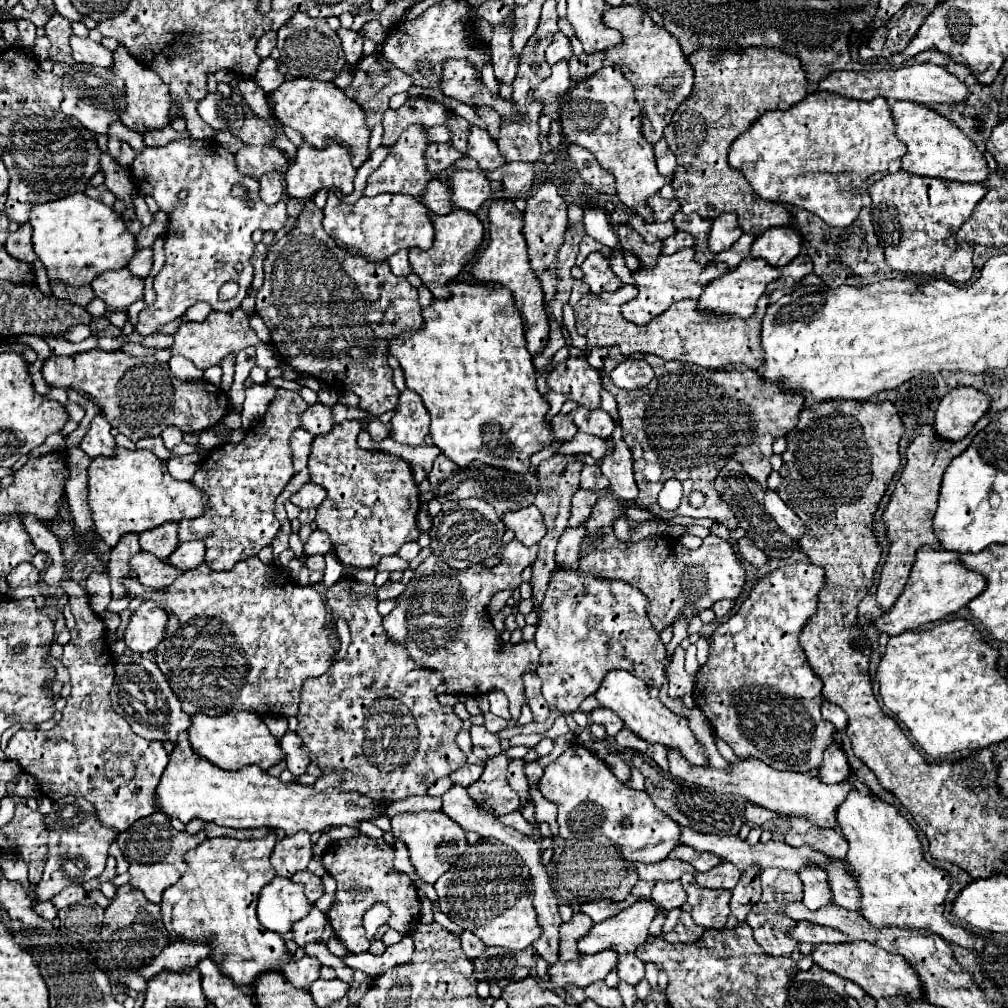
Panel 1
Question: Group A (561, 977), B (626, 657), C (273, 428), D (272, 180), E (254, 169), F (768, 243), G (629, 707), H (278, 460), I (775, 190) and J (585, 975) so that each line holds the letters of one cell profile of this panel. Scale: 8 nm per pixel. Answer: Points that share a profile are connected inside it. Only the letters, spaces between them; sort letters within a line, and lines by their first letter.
A J
B
C H
D
E
F
G
I

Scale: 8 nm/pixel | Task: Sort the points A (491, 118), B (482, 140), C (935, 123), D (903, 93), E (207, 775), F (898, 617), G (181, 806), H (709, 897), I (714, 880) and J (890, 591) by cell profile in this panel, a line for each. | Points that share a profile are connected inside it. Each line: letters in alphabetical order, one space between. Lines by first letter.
A
B
C
D
E G
F
H
I
J

